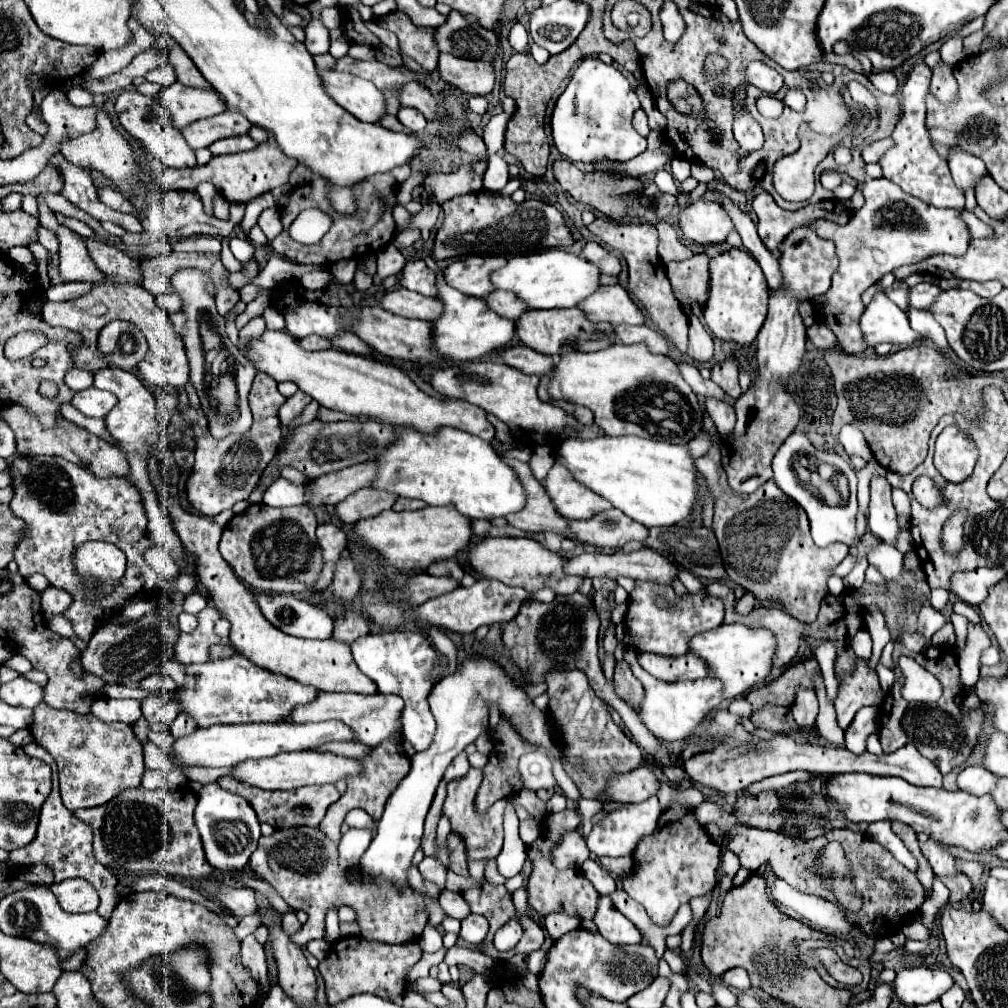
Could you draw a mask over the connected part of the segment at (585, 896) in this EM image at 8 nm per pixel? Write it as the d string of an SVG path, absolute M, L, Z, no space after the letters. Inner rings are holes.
M529 853L529 857L533 861L533 873L527 881L529 903L539 915L565 911L569 915L579 915L581 919L593 919L599 903L599 893L579 869L555 869L551 859L541 857L541 853Z

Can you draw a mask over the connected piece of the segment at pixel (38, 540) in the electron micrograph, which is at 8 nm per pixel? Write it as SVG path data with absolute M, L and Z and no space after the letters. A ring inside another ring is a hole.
M27 455L27 457L17 457L13 463L9 463L9 471L13 473L13 499L11 499L11 511L25 523L25 535L17 541L15 545L15 563L19 565L21 575L31 575L31 573L41 573L47 577L47 581L63 589L67 593L79 593L77 589L77 579L73 575L71 567L71 549L81 545L83 541L109 541L117 545L125 557L127 557L127 571L125 577L119 581L119 589L113 591L113 595L97 601L95 605L85 605L83 595L75 595L73 603L67 611L63 611L63 617L69 619L73 625L73 633L81 641L89 641L93 631L99 627L101 619L113 617L125 603L129 603L145 585L147 579L153 579L155 573L153 569L145 563L143 551L145 547L151 545L151 537L147 533L147 517L141 505L139 491L123 477L97 477L89 469L69 463L61 457L53 455Z

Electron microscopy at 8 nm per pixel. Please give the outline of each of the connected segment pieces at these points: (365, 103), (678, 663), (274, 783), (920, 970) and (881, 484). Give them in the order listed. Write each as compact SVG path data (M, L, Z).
M323 71L319 77L325 93L359 121L377 123L385 113L385 99L373 83L341 71Z
M639 653L639 665L661 681L693 681L707 677L709 669L693 653L679 657L665 657L657 653Z
M301 751L301 753L281 753L275 757L265 757L265 759L245 759L237 765L233 765L231 777L259 787L267 791L277 791L277 789L297 789L305 785L323 785L323 783L335 783L337 779L345 779L353 773L361 771L361 765L349 757L339 757L333 753L317 753L317 751Z
M925 965L919 967L899 967L895 971L893 981L893 993L895 997L905 1005L927 1005L931 1001L937 1001L943 991L947 991L953 985L953 979L943 969L929 969Z
M873 475L869 489L871 489L871 503L867 517L869 531L881 541L893 543L899 533L899 525L897 525L897 513L891 503L891 485L887 483L885 477Z

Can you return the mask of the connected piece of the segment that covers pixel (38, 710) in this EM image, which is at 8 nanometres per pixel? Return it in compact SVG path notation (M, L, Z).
M39 703L33 709L29 731L33 741L53 755L59 767L61 799L71 811L103 805L119 791L141 785L145 771L143 745L127 723L103 723L91 713L79 715L75 711L53 709L47 703Z

